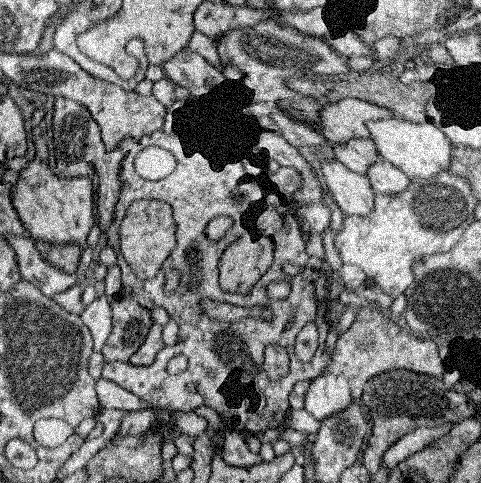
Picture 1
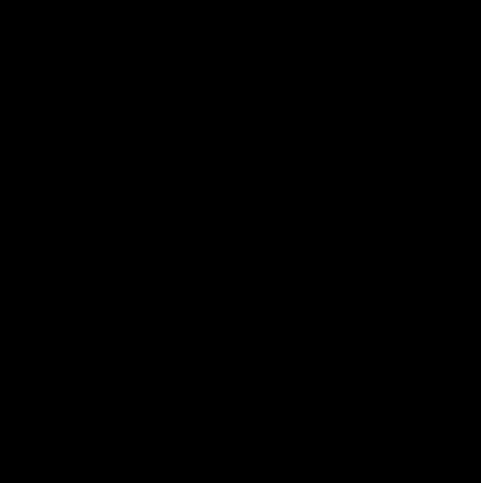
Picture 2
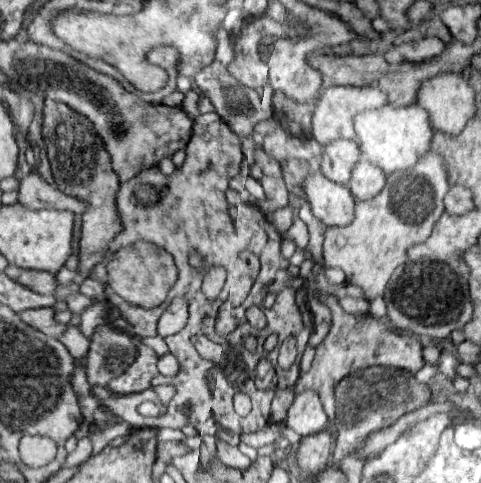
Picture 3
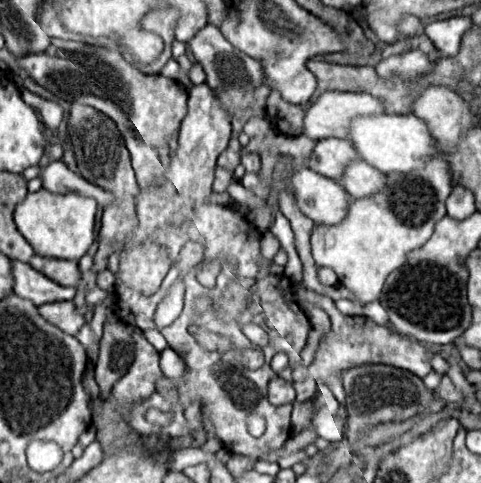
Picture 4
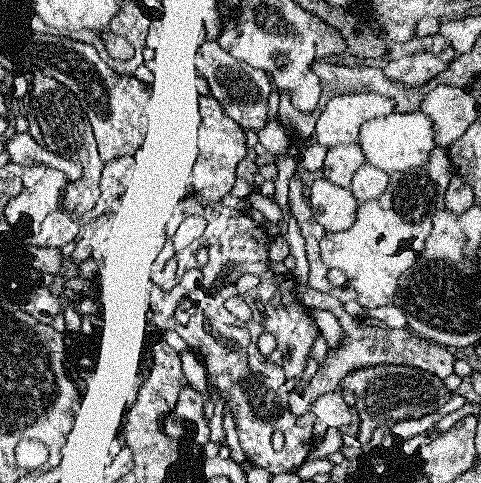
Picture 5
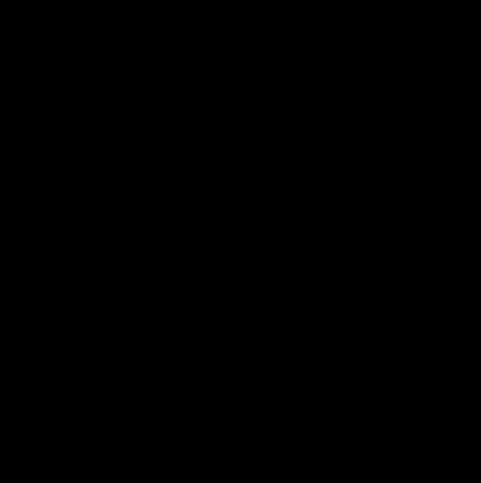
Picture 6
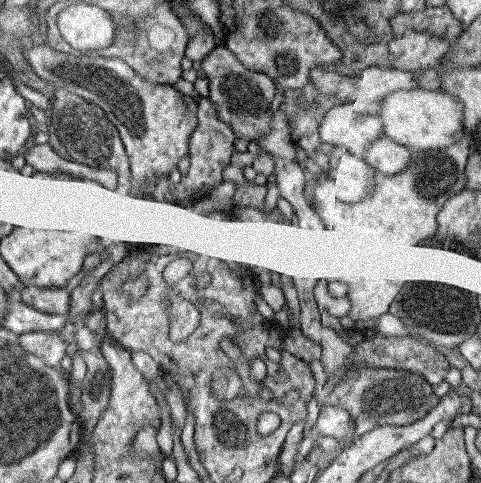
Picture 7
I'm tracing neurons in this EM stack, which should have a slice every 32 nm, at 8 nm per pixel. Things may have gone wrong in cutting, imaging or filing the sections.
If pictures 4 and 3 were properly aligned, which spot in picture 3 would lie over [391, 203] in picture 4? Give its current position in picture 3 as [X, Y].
[395, 203]

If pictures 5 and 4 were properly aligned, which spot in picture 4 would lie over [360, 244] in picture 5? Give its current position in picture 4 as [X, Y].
[354, 242]

